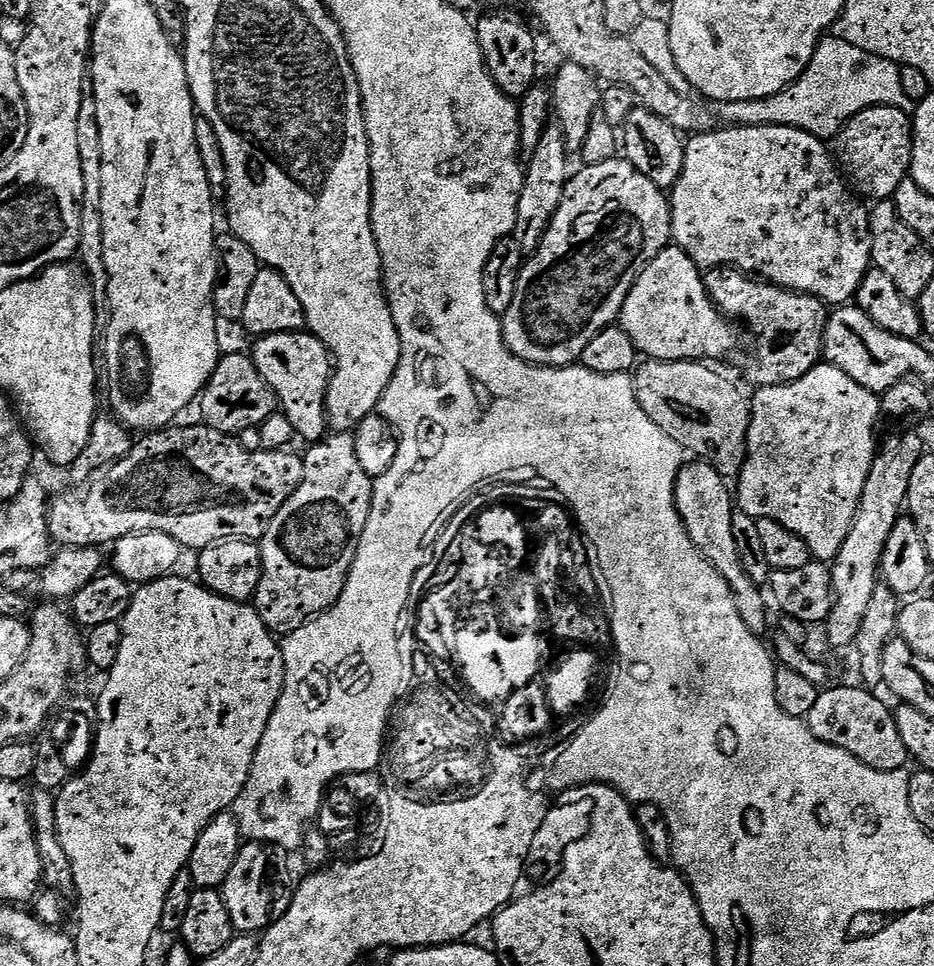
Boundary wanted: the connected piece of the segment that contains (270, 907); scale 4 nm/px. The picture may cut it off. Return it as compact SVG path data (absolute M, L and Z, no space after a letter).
M241 843L238 858L234 858L234 866L230 869L230 878L226 878L222 889L226 910L230 910L230 922L237 933L263 934L288 913L294 880L292 884L292 872L284 856L287 855L281 854L275 844Z

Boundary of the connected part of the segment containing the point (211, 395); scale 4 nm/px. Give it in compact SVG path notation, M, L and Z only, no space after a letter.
M232 352L221 355L218 366L210 378L210 382L204 387L204 391L198 400L198 409L204 417L203 423L207 427L239 434L251 427L259 428L262 424L278 412L278 401L272 393L271 386L262 378L258 366L253 362L251 355L240 352Z

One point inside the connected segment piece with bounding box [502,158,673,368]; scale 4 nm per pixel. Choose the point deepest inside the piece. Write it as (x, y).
(612, 222)

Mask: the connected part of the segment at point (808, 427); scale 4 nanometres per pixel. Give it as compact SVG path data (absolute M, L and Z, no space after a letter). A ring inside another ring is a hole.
M827 362L817 364L816 368L810 370L810 374L806 374L801 380L795 380L782 386L756 388L754 394L756 394L756 397L753 395L750 400L752 421L748 431L748 456L744 460L744 465L738 477L740 485L735 485L734 488L734 496L738 501L739 511L761 520L778 522L782 526L786 526L786 530L794 530L794 534L798 534L798 538L802 538L802 542L806 542L806 546L817 561L831 562L835 560L838 550L846 538L849 523L854 515L854 497L858 492L858 478L863 478L870 474L872 462L876 459L878 451L878 440L876 444L876 419L881 419L882 416L881 397L875 392L858 386L858 382L854 382L854 378L850 378L850 374L838 370Z

